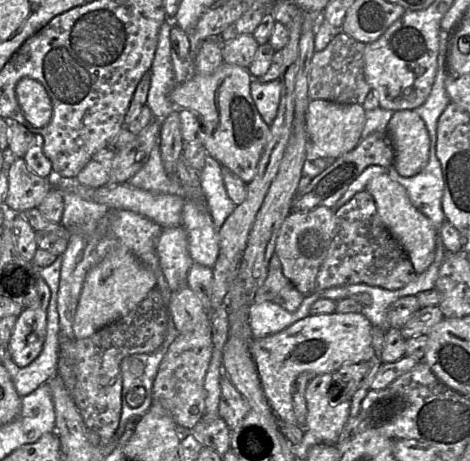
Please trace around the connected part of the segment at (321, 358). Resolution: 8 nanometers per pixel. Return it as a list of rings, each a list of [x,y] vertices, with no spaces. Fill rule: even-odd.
[[[334,312],[309,314],[307,317],[296,321],[280,332],[252,340],[251,353],[257,367],[263,391],[280,422],[283,420],[304,427],[295,415],[293,403],[296,381],[301,374],[310,372],[317,375],[334,373],[343,366],[367,362],[373,358],[375,352],[372,347],[372,328],[373,324],[362,313]]]

